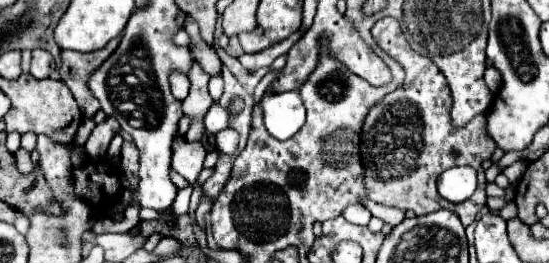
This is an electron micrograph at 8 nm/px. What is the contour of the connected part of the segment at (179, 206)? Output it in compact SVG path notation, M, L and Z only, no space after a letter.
M190 185L188 188L178 191L176 199L171 206L171 212L173 214L179 216L188 212L192 190L193 186Z

